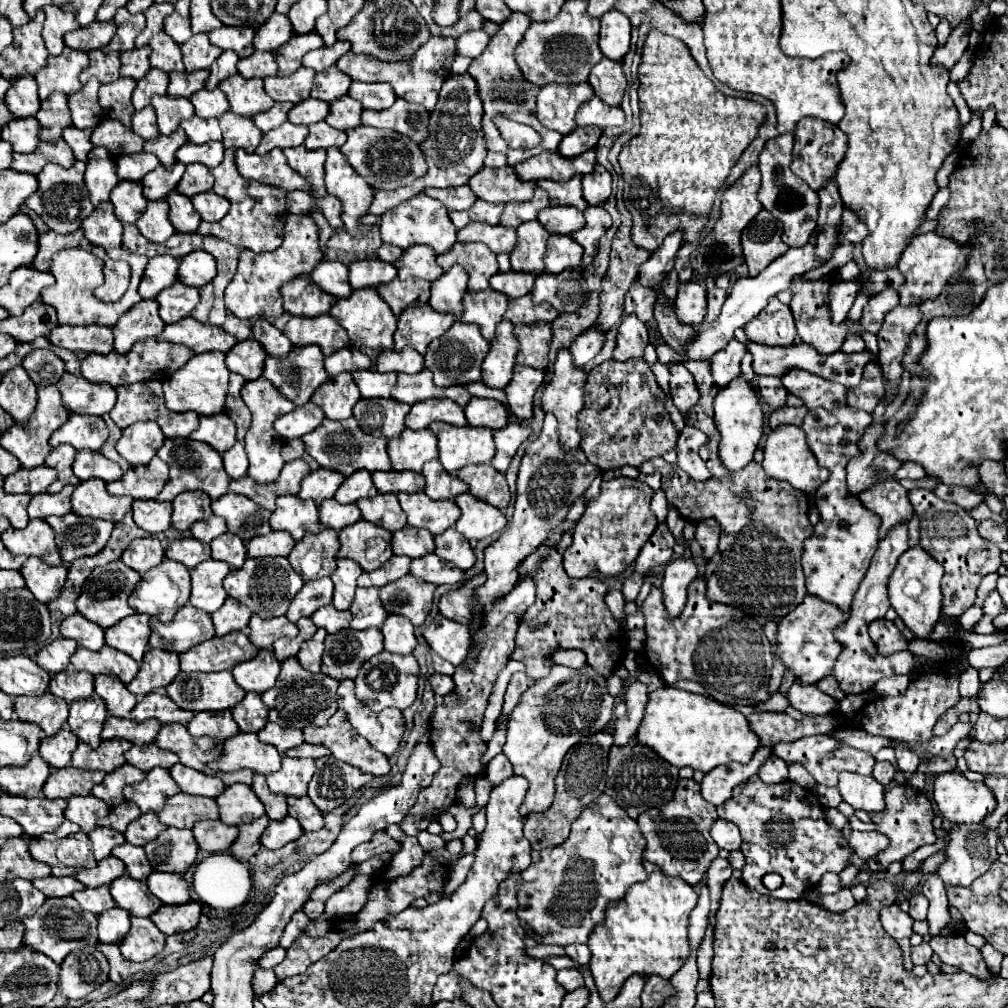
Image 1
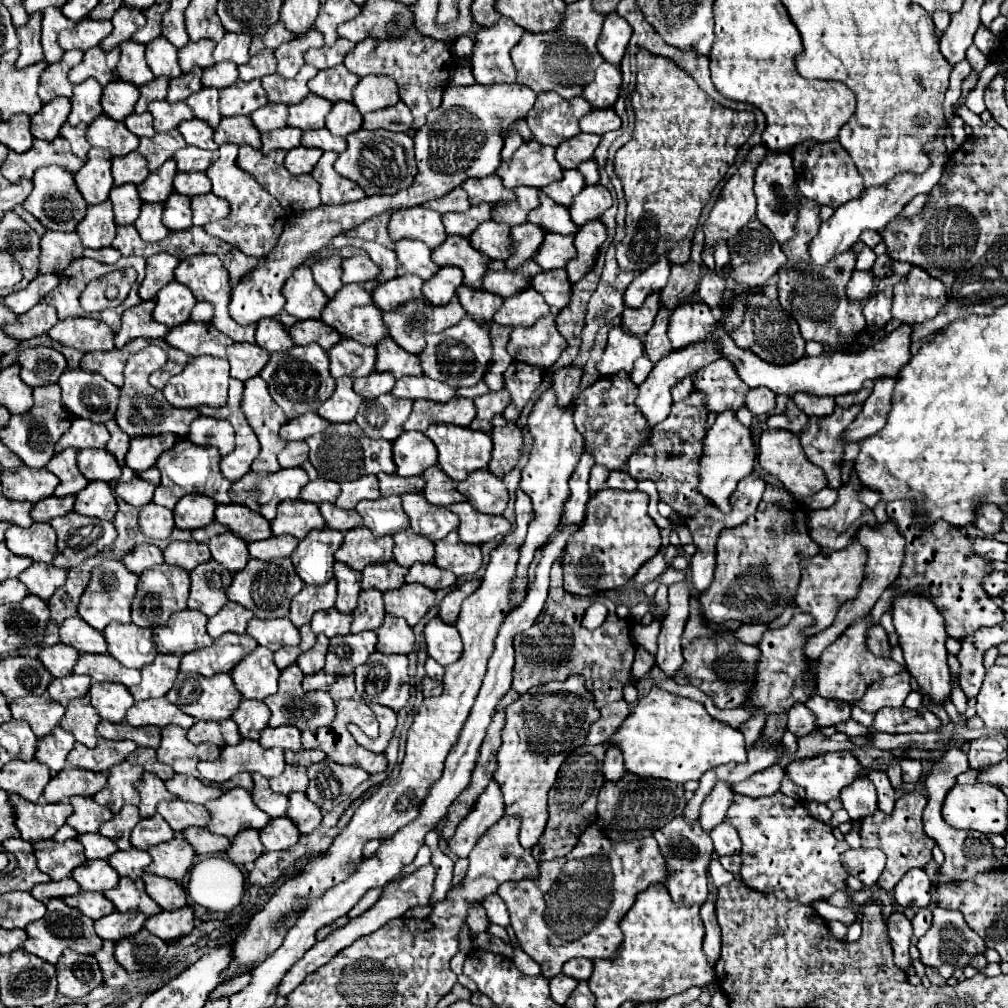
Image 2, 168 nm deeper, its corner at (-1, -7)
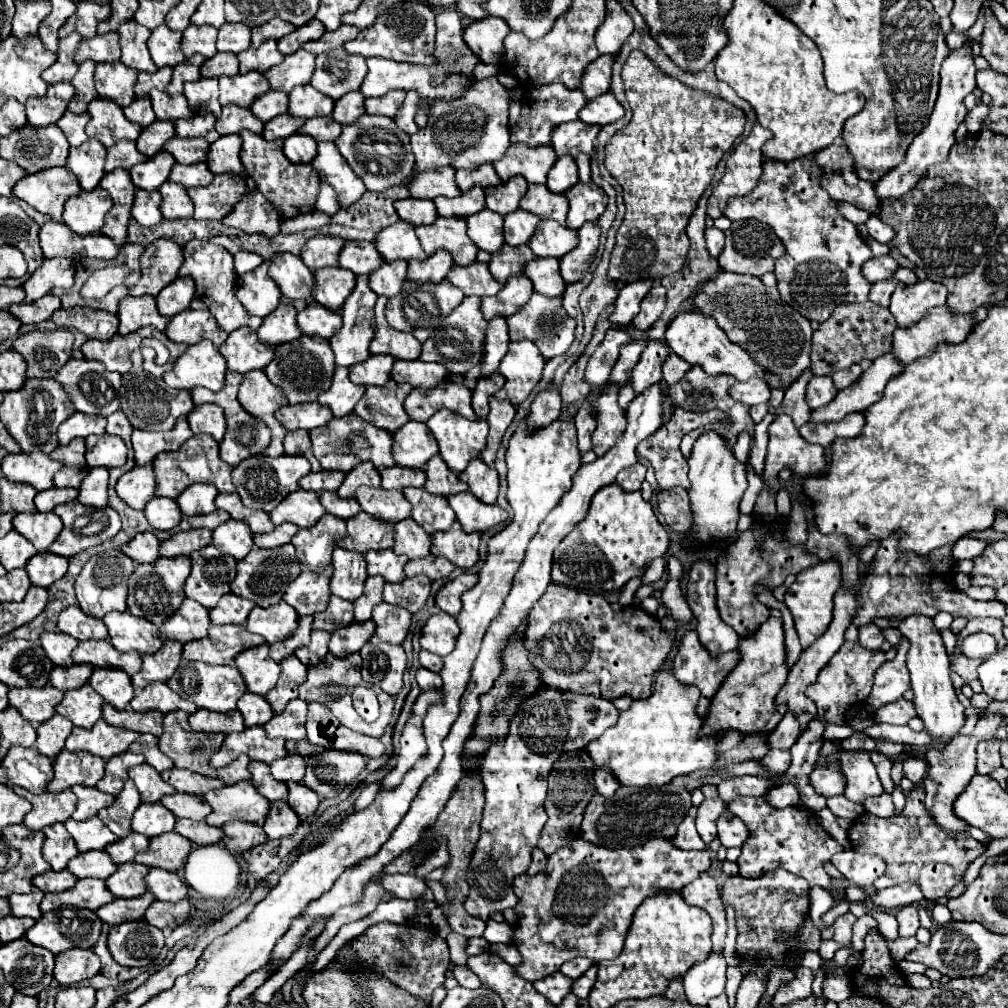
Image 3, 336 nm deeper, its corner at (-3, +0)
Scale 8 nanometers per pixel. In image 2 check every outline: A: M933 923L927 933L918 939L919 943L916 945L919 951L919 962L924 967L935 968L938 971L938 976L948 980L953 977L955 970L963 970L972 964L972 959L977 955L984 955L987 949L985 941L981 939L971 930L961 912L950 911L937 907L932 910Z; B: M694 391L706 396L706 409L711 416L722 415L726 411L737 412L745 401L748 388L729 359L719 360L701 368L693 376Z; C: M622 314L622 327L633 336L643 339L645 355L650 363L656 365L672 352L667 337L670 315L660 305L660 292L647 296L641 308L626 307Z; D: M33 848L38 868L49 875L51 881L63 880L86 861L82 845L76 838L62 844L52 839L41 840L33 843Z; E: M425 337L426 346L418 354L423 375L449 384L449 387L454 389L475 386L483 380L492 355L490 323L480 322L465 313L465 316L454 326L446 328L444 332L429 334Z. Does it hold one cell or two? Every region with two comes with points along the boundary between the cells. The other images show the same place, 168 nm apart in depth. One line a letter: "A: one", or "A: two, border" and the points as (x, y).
A: one
B: one
C: two, border (661, 306), (652, 322), (643, 338)
D: one
E: one

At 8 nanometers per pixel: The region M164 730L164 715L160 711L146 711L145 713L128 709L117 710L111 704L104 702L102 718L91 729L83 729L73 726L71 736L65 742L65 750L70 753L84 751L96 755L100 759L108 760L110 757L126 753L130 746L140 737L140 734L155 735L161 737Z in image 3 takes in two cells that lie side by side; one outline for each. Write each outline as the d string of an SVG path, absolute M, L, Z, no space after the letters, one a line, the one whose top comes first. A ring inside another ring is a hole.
M104 702L102 719L109 725L129 729L139 734L150 734L161 737L164 730L164 715L160 711L146 711L145 713L128 709L117 710L111 704Z
M100 718L91 729L73 726L71 736L65 742L65 750L70 753L84 751L108 760L119 756L119 753L126 753L139 737L135 731L114 727Z

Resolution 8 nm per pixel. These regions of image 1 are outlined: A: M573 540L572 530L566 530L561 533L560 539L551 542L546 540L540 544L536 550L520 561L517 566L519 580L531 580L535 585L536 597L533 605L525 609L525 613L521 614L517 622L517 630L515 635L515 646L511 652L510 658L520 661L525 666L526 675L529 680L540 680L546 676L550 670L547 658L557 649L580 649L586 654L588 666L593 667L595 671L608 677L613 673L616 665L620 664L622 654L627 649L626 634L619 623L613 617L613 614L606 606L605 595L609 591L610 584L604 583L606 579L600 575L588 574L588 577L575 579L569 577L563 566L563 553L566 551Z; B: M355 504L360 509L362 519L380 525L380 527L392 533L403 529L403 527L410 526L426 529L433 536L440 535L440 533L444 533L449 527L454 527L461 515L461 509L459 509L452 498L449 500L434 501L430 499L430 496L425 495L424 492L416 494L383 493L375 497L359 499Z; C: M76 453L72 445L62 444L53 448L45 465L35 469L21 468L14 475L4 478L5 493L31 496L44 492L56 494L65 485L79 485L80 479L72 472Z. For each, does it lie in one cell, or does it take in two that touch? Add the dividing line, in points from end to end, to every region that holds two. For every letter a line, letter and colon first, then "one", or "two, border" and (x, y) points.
A: one
B: two, border (397, 494), (398, 504), (404, 513), (407, 525)
C: two, border (45, 465), (56, 472), (55, 479), (47, 488), (48, 491)

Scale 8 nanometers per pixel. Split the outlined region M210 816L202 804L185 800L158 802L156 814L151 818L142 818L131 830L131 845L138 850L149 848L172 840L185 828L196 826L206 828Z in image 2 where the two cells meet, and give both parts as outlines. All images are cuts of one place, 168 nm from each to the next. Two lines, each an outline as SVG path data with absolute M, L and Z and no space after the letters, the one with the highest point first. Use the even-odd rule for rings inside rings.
M181 799L158 802L156 813L160 814L177 834L190 826L206 828L210 819L204 805Z
M156 813L151 818L142 818L131 830L131 845L138 850L148 851L149 848L172 840L177 833L169 827L164 818Z

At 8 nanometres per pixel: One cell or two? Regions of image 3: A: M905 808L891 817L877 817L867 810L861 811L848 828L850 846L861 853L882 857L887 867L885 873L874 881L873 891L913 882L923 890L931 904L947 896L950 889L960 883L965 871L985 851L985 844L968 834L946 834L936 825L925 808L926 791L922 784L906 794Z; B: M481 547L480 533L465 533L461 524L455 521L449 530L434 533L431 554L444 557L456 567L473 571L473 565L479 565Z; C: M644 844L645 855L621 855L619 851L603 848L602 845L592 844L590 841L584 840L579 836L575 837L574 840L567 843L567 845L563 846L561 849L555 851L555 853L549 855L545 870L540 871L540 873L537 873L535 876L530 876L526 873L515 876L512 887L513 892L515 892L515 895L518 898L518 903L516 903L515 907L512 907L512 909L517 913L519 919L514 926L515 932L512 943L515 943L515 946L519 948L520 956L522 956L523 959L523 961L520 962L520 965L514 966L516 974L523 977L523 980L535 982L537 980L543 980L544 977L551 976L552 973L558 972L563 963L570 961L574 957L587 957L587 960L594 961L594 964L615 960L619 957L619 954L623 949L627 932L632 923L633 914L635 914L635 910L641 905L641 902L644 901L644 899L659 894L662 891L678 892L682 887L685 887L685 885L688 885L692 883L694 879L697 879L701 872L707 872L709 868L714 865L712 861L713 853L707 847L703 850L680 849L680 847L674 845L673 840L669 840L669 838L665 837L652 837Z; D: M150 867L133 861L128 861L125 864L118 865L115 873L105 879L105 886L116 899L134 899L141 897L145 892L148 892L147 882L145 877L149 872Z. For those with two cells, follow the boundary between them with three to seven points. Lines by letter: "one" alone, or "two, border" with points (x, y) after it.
A: one
B: one
C: one
D: one

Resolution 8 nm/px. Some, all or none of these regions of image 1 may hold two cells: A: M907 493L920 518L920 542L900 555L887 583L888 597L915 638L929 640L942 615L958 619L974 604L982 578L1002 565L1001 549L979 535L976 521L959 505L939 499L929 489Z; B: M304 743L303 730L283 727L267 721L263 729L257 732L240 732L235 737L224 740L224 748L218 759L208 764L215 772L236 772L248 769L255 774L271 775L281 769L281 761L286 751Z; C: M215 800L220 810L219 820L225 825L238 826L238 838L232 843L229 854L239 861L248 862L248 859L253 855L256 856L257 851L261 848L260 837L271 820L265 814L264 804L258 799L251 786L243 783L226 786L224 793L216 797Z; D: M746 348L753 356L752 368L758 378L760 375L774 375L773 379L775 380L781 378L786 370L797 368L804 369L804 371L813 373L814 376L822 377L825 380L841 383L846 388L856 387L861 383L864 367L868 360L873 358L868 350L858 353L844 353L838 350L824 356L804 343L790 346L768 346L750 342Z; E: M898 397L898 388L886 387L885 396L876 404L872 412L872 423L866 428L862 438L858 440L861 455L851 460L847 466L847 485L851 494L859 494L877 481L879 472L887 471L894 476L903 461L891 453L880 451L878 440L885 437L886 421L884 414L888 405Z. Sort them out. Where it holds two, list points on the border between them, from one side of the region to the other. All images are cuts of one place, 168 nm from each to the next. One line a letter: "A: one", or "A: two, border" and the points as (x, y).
A: two, border (918, 544), (943, 569), (940, 582), (943, 597), (940, 612), (942, 614)
B: two, border (257, 732), (257, 736), (263, 742), (271, 744), (282, 756)
C: two, border (264, 814), (254, 820), (237, 825)
D: one
E: one

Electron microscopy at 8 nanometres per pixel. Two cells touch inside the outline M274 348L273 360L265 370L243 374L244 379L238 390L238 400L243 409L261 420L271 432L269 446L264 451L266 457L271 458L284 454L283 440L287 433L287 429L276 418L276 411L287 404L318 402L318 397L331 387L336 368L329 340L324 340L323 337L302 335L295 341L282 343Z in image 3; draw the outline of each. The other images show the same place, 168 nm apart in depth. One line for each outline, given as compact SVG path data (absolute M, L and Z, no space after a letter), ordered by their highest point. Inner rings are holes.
M302 335L295 341L282 343L274 348L273 360L265 367L264 372L269 381L283 392L287 404L318 402L318 397L331 387L336 368L329 340L324 340L323 337Z
M253 370L243 374L238 390L238 400L252 417L261 420L271 432L266 457L277 458L284 454L283 440L287 429L276 418L276 411L287 405L287 399L279 387L271 383L264 370Z

